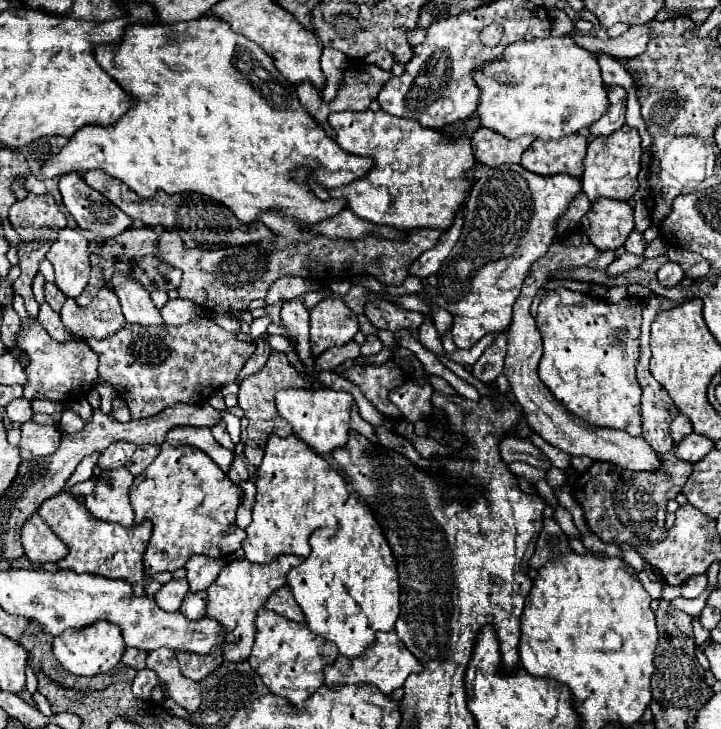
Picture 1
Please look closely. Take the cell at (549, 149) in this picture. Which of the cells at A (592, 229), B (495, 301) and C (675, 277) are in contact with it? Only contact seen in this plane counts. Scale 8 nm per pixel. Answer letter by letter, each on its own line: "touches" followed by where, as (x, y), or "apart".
A: apart
B: touches (548, 174)
C: apart

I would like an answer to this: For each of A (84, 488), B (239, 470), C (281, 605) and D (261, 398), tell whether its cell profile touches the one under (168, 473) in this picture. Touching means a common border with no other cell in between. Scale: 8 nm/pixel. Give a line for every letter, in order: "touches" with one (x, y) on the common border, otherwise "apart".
A: apart
B: touches (231, 480)
C: apart
D: apart

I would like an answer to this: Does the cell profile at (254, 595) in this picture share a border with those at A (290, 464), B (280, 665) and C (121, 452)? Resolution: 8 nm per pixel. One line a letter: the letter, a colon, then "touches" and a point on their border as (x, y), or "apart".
A: touches (273, 559)
B: touches (255, 632)
C: apart

